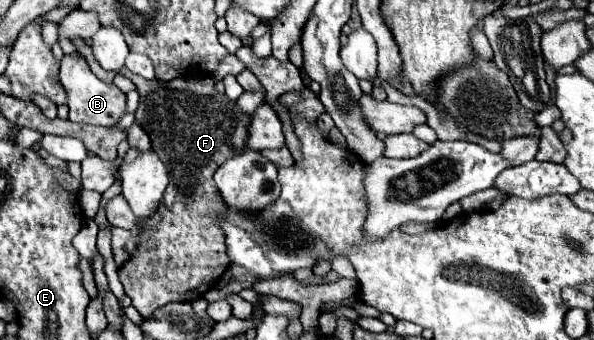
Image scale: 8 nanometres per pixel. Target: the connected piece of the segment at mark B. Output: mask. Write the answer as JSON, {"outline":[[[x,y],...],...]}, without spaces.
{"outline":[[[81,53],[65,55],[61,59],[61,83],[67,91],[69,121],[111,127],[125,113],[125,95],[117,89],[117,85],[113,85],[113,83],[109,85],[109,83],[103,83],[101,79],[97,79]]]}

